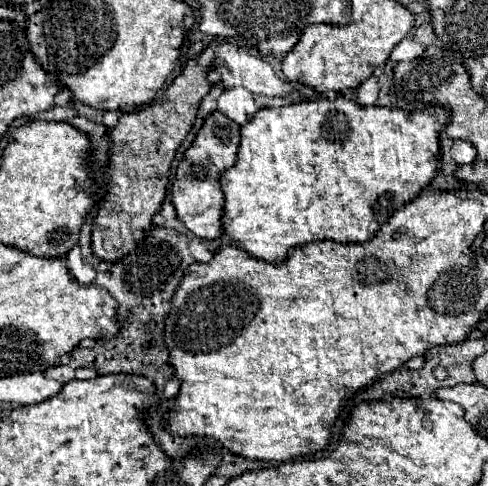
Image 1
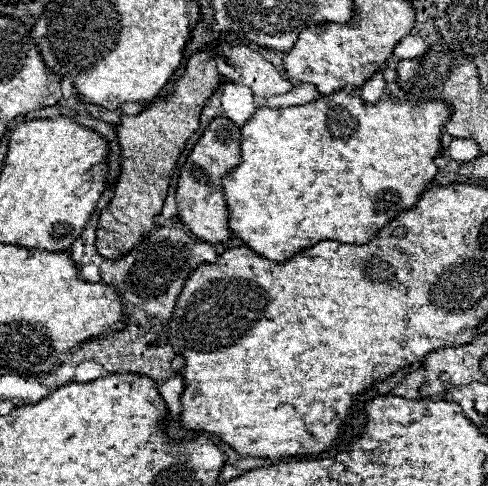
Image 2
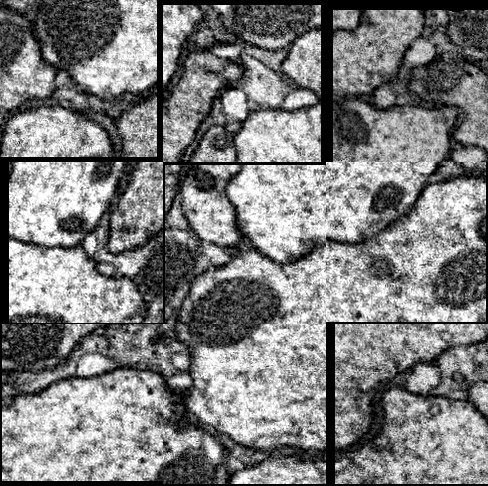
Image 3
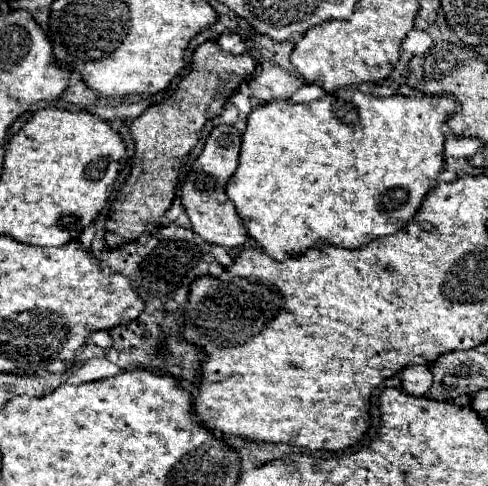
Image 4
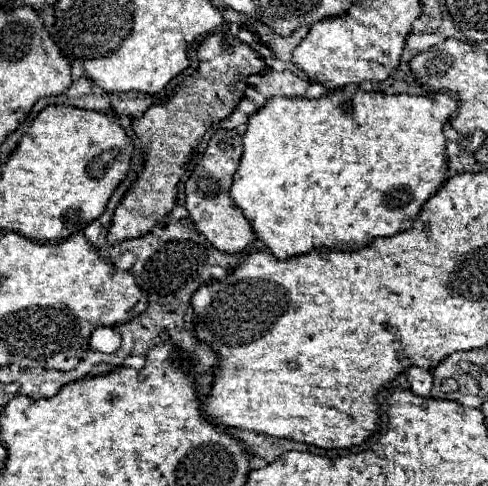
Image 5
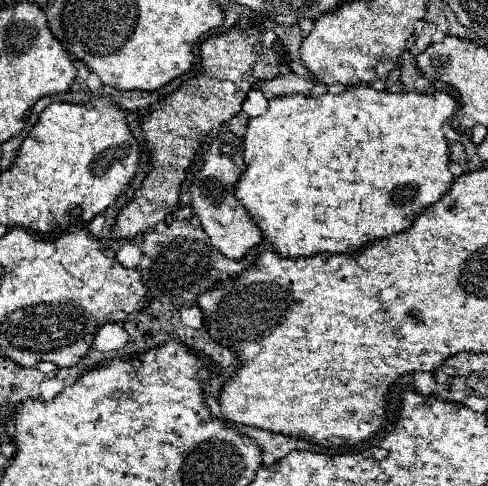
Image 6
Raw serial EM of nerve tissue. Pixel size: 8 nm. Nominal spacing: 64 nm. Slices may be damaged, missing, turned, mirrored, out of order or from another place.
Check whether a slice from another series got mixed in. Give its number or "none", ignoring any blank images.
none

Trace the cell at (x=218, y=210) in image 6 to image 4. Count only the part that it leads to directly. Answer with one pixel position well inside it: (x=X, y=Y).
(x=204, y=198)

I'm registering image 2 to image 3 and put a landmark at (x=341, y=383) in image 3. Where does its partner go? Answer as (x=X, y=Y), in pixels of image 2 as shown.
(x=332, y=386)

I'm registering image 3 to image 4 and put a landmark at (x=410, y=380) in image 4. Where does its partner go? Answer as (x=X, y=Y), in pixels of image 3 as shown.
(x=419, y=377)

